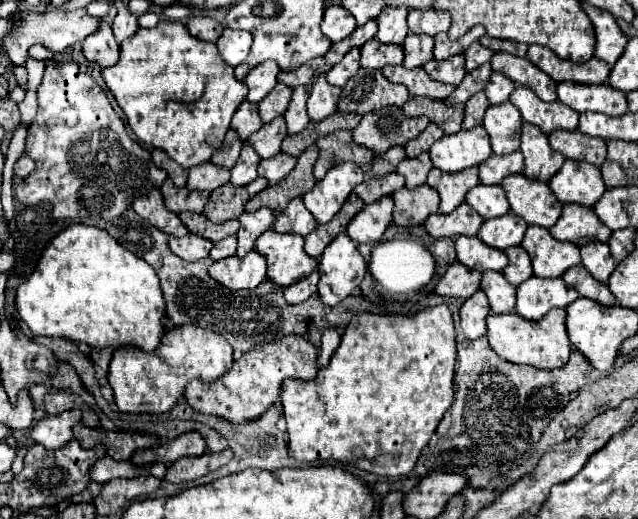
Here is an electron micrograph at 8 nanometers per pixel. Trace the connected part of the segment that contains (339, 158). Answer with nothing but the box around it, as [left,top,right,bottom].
[314,131,374,181]

